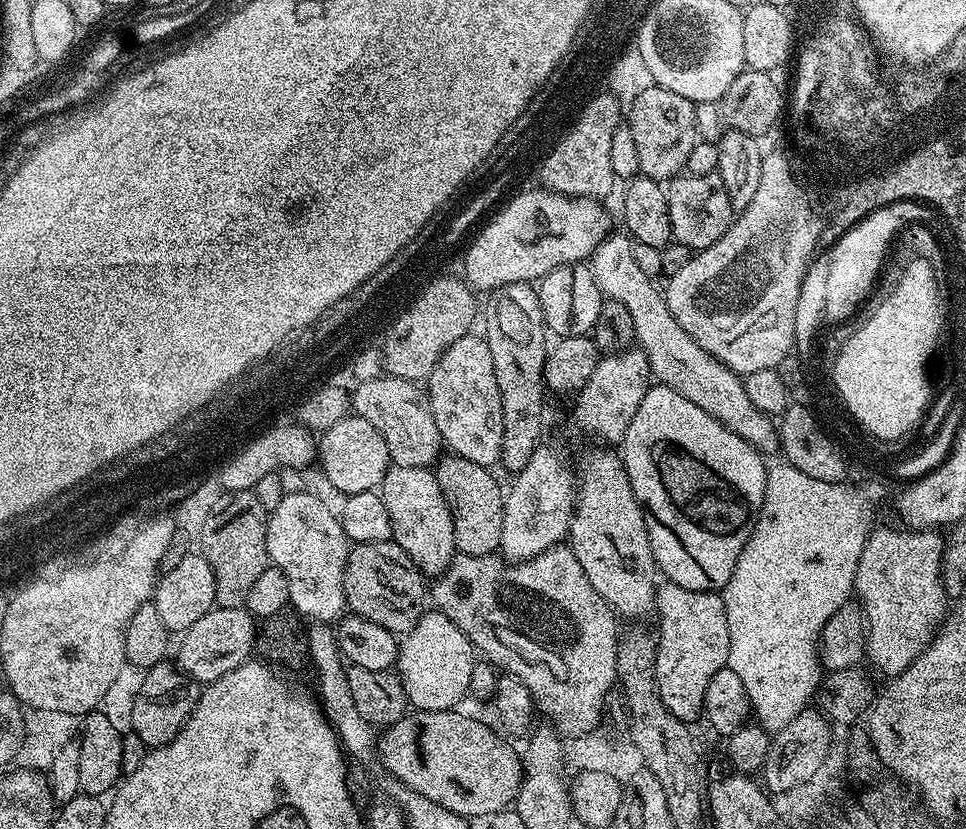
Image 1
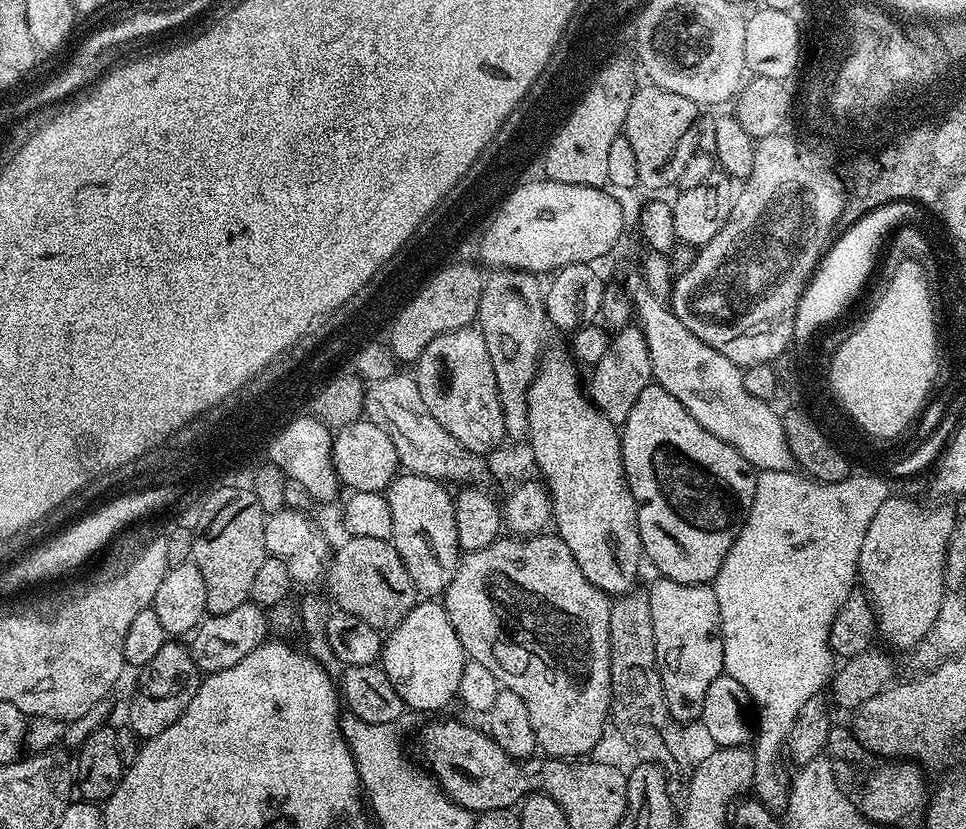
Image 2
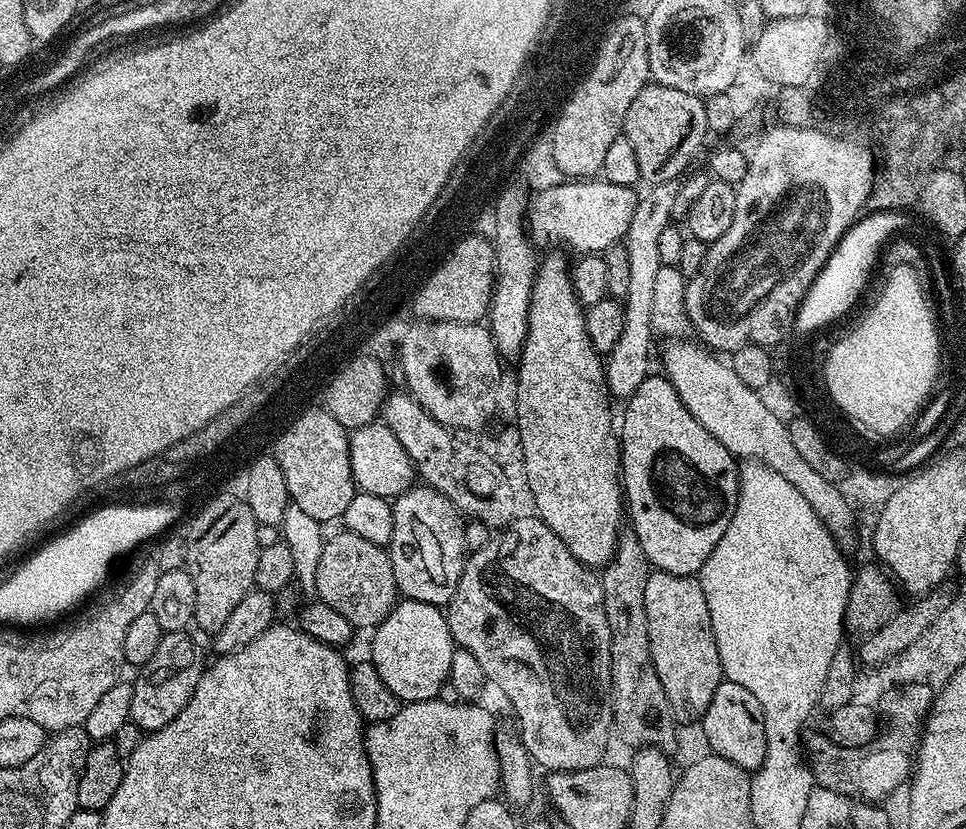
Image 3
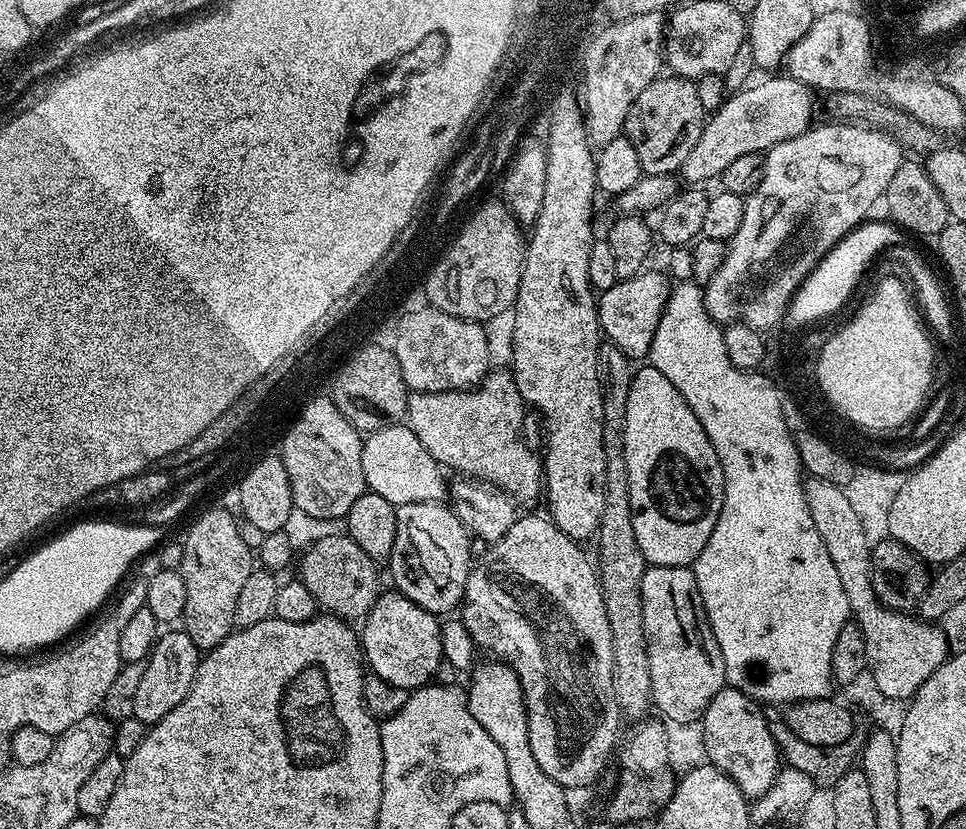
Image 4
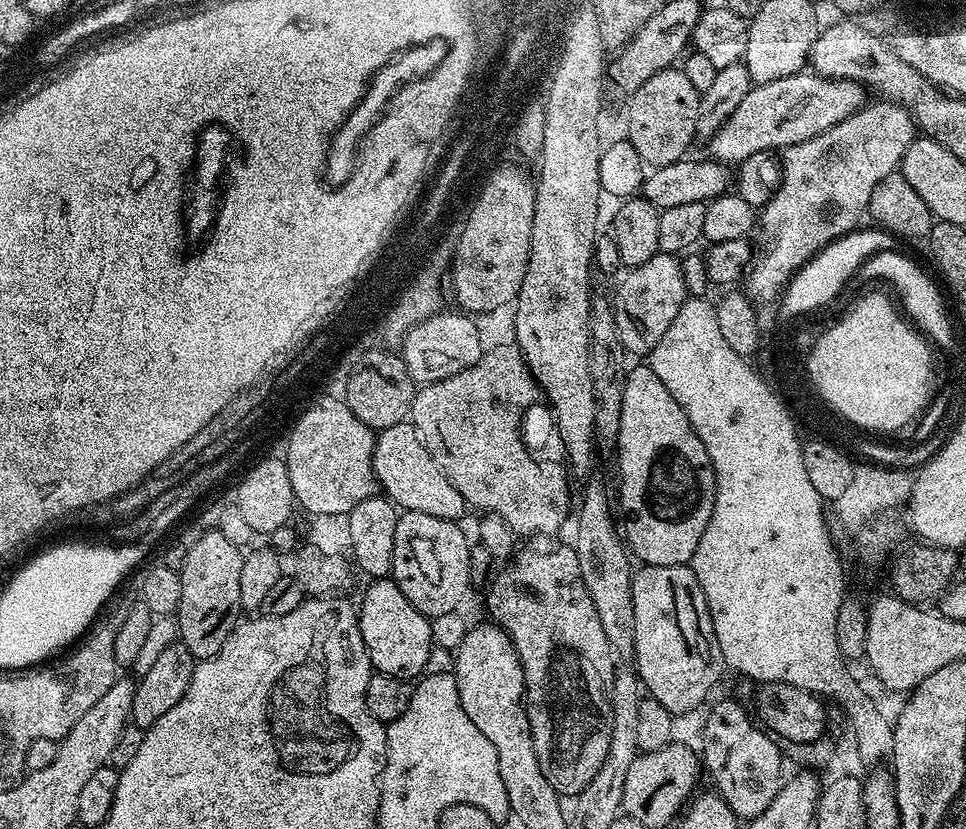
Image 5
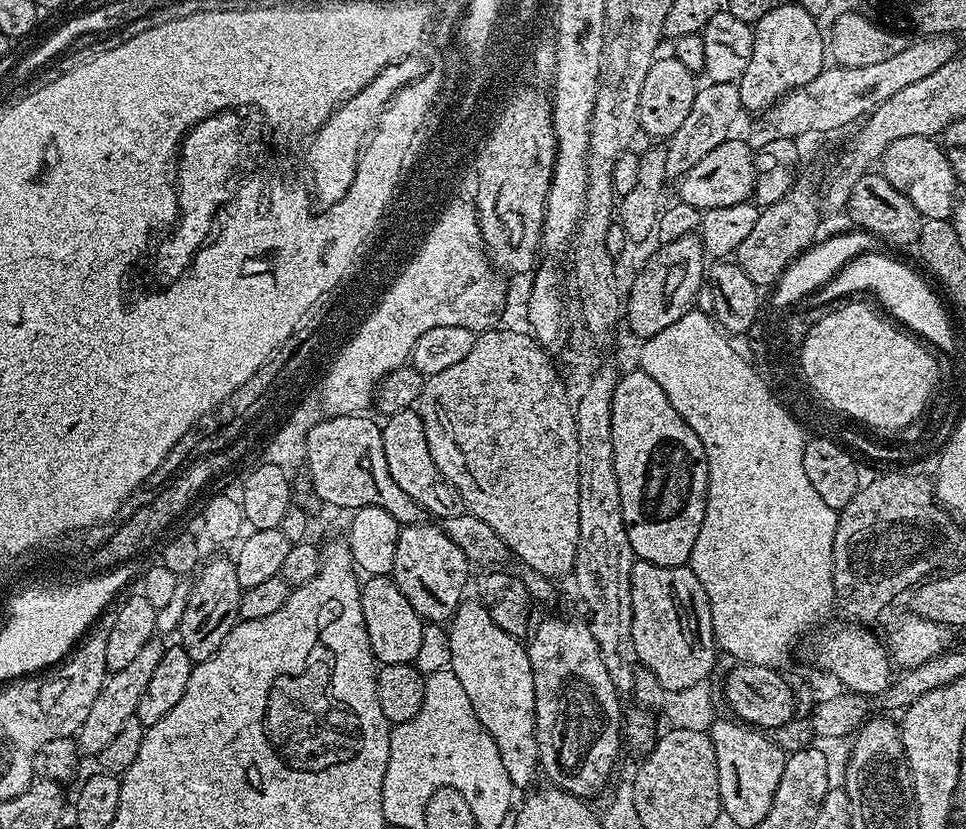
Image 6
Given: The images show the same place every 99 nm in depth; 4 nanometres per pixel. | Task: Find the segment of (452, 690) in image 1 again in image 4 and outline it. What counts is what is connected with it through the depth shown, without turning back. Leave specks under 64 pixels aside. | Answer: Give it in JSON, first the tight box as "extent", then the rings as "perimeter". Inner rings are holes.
{"extent":[359,590,444,690],"perimeter":[[[384,590],[381,591],[380,597],[374,602],[367,616],[364,617],[362,627],[364,627],[364,632],[359,633],[360,646],[371,675],[405,690],[415,690],[433,683],[439,662],[444,659],[440,637],[441,621],[433,613],[418,606],[398,591]]]}

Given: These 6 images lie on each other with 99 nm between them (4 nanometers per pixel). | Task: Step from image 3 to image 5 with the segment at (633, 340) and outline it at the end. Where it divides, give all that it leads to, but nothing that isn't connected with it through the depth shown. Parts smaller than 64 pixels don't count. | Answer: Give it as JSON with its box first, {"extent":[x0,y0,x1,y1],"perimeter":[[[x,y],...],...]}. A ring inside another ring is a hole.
{"extent":[711,70,865,166],"perimeter":[[[812,70],[752,86],[738,108],[711,136],[711,159],[736,166],[755,152],[771,153],[774,148],[783,150],[798,142],[806,142],[865,107],[864,92],[865,85],[854,80],[832,80]]]}

